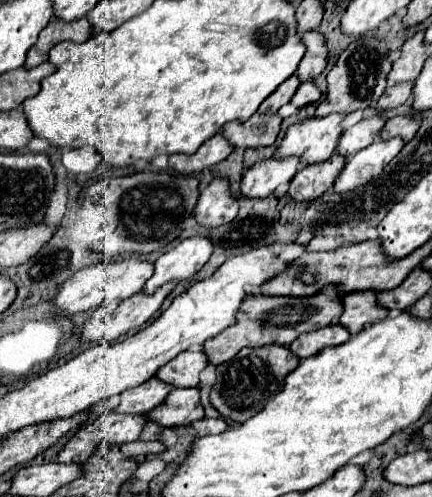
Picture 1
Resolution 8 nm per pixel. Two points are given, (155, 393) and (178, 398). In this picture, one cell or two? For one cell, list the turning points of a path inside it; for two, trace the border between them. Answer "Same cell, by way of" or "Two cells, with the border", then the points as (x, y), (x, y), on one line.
Two cells, with the border (147, 414), (149, 411), (159, 407), (159, 405), (162, 405), (174, 388)

